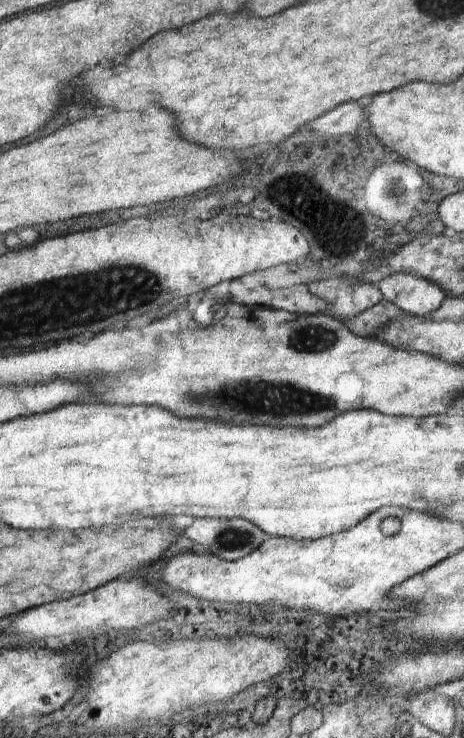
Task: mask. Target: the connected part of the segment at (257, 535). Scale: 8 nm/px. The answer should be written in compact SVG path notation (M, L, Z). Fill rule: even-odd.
M244 518L194 520L185 535L194 543L206 546L212 554L225 561L235 561L256 552L269 535Z

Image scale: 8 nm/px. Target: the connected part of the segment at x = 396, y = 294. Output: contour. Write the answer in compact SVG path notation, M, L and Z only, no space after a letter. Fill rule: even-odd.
M390 274L375 284L384 299L393 302L404 314L426 317L440 308L446 292L430 280L414 274Z

